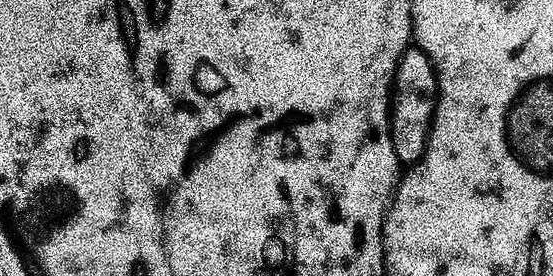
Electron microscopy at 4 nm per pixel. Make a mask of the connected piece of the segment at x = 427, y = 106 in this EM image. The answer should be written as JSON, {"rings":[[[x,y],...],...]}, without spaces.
{"rings":[[[405,50],[394,73],[394,85],[390,100],[390,135],[399,163],[409,168],[418,165],[426,154],[426,141],[430,138],[430,126],[434,123],[434,109],[438,106],[438,73],[430,57],[422,50]]]}

